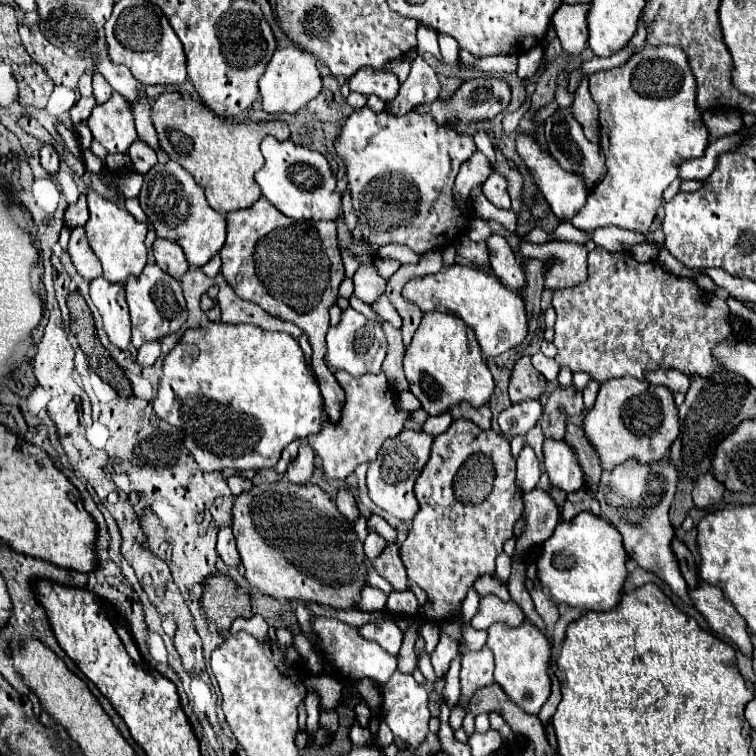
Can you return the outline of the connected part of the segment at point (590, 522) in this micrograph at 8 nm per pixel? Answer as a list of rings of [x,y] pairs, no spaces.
[[[581,512],[573,520],[563,520],[557,524],[553,536],[543,542],[541,554],[537,558],[537,576],[539,582],[549,588],[551,598],[555,604],[567,604],[575,608],[587,608],[587,610],[609,610],[619,602],[621,588],[625,582],[625,550],[621,546],[621,534],[617,534],[617,528],[611,526],[605,518]]]

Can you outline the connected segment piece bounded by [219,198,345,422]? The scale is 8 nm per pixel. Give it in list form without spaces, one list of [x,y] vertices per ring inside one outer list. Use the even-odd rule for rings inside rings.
[[[265,198],[253,206],[227,212],[227,240],[221,248],[221,272],[237,296],[261,306],[265,312],[297,324],[313,348],[313,372],[325,400],[325,412],[339,422],[345,404],[345,392],[325,366],[325,334],[329,328],[329,308],[337,302],[339,284],[345,268],[337,244],[335,222],[327,220],[293,220],[281,214]],[[269,236],[269,240],[263,240]]]

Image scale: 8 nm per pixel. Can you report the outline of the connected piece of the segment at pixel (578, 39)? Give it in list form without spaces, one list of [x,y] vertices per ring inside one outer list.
[[[563,4],[557,10],[557,16],[553,16],[557,38],[561,40],[563,52],[567,56],[579,56],[587,48],[587,10],[587,4]]]

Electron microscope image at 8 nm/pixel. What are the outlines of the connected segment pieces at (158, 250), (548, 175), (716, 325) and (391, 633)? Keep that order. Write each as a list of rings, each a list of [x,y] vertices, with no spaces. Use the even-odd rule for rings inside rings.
[[[157,238],[153,242],[153,256],[157,266],[161,266],[165,272],[169,272],[171,276],[175,276],[177,280],[185,274],[185,270],[189,268],[189,264],[185,262],[185,254],[181,250],[181,246],[177,246],[171,240],[165,238]]]
[[[519,136],[517,138],[517,152],[521,154],[521,158],[525,160],[525,164],[529,166],[535,182],[539,184],[543,196],[547,198],[551,210],[555,212],[555,216],[561,220],[561,222],[571,222],[573,216],[585,206],[587,202],[587,196],[589,196],[589,190],[585,190],[581,178],[575,178],[573,174],[565,172],[565,170],[559,170],[557,168],[557,162],[553,162],[553,158],[549,158],[547,152],[541,150],[541,146],[529,138],[529,136]]]
[[[595,248],[589,252],[587,282],[583,282],[583,286],[557,290],[553,294],[553,308],[557,312],[553,338],[557,348],[555,362],[559,366],[567,366],[571,372],[587,372],[599,382],[621,376],[645,380],[647,372],[655,372],[659,368],[679,370],[689,378],[711,378],[711,374],[727,372],[723,366],[719,366],[717,358],[713,358],[713,348],[719,342],[751,342],[751,338],[739,338],[739,334],[733,330],[733,314],[727,302],[715,292],[705,292],[691,278],[677,278],[655,262],[639,264],[631,252],[609,252],[605,248]]]
[[[383,618],[383,620],[375,620],[375,622],[369,622],[365,626],[359,626],[357,628],[359,636],[363,636],[365,640],[371,640],[371,642],[377,642],[383,650],[387,650],[389,654],[397,654],[399,648],[401,648],[401,630],[399,626],[395,624],[393,618]]]

